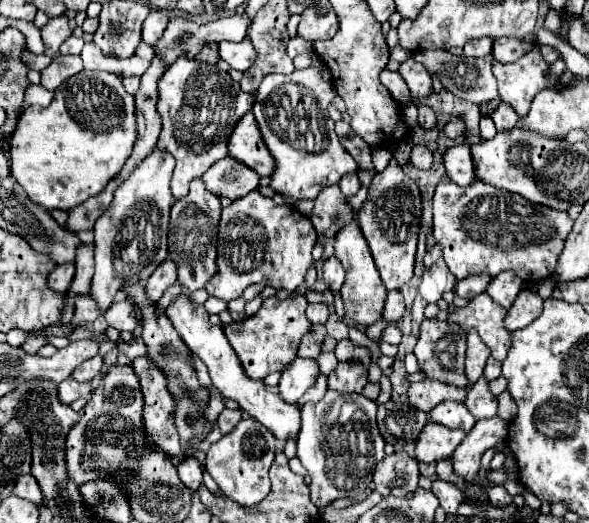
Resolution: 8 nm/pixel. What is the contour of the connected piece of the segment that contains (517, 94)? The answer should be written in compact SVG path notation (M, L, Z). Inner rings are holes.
M533 51L509 65L493 62L493 74L499 83L501 101L513 105L519 117L525 117L537 91L547 87L561 89L573 77L571 71L565 71L557 83L551 83L545 79L545 71L547 71L547 63L539 51Z

